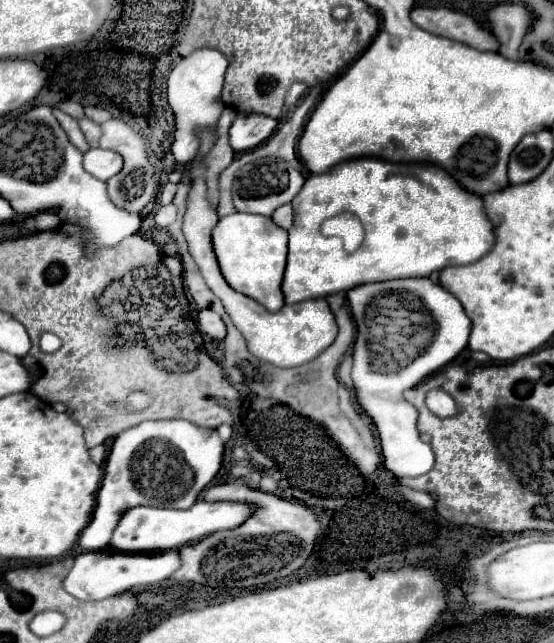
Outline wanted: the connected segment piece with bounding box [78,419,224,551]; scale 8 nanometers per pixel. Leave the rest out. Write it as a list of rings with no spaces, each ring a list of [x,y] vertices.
[[[162,419],[162,421],[144,421],[130,429],[130,457],[128,457],[128,471],[124,475],[104,475],[102,487],[96,497],[94,517],[88,527],[80,533],[78,545],[84,551],[100,551],[110,545],[112,531],[116,529],[124,511],[136,505],[150,505],[150,507],[174,507],[174,509],[188,509],[196,503],[200,491],[216,477],[222,465],[222,439],[216,429],[198,427],[186,419]]]

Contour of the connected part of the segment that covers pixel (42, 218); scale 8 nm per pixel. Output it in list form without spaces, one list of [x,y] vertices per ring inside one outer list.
[[[54,213],[34,215],[34,223],[36,223],[38,231],[52,231],[52,229],[56,229],[56,215]]]

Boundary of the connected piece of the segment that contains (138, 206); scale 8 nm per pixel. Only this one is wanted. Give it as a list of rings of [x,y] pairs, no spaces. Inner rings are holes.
[[[114,105],[108,107],[86,107],[86,117],[90,117],[96,123],[104,123],[106,121],[102,125],[100,147],[102,149],[112,149],[112,151],[120,153],[122,159],[124,159],[122,171],[118,175],[114,175],[112,179],[108,179],[108,195],[110,195],[112,203],[116,203],[118,207],[124,207],[126,211],[140,213],[156,197],[156,191],[158,191],[158,183],[152,179],[154,177],[154,167],[150,165],[150,161],[146,157],[144,137],[140,133],[136,133],[126,121],[116,117],[116,107]]]

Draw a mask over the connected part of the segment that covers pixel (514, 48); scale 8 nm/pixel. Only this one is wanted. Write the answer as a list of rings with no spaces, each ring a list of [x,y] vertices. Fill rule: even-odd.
[[[502,3],[490,9],[490,27],[492,33],[498,37],[500,53],[506,59],[512,61],[520,59],[518,47],[522,43],[522,37],[532,25],[532,19],[534,19],[532,13],[524,5],[516,5],[516,3]],[[522,23],[524,23],[524,31],[522,31]]]

